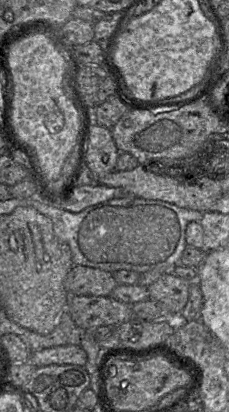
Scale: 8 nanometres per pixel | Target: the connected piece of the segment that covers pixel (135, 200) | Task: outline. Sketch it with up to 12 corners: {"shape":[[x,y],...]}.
{"shape":[[133,194],[78,213],[37,196],[73,265],[171,271],[201,211]]}

